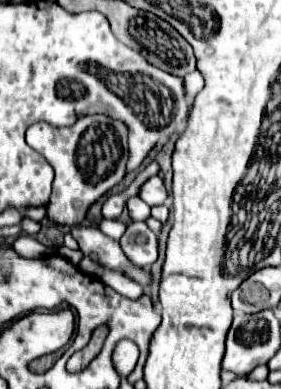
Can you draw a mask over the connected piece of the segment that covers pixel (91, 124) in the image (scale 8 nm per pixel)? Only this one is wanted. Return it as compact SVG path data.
M86 115L80 117L72 127L52 127L48 123L34 123L26 131L26 141L32 149L38 149L38 153L54 167L56 179L52 187L52 197L46 207L46 215L52 225L60 227L74 227L80 225L86 219L88 209L104 195L108 193L116 183L122 181L126 175L126 127L120 121L112 121L104 115Z

